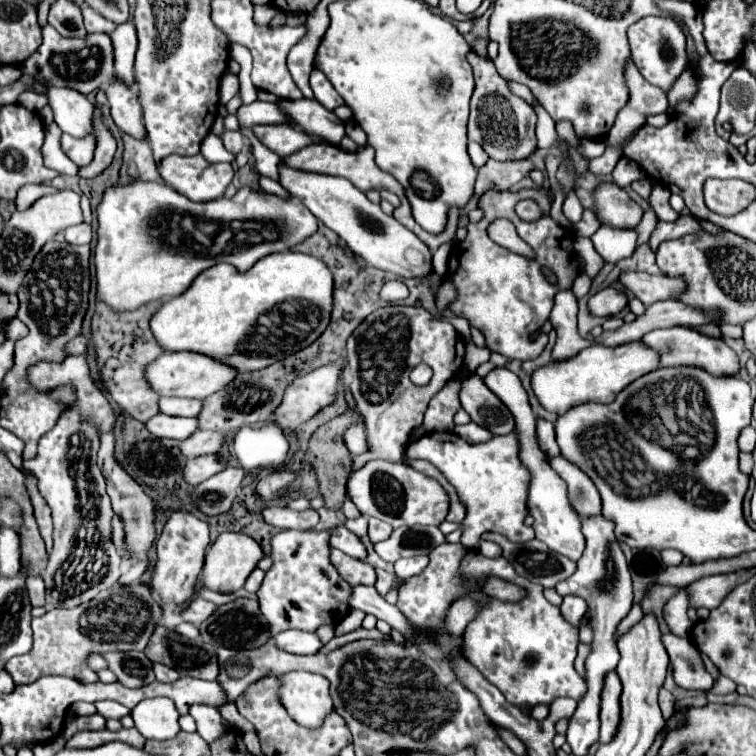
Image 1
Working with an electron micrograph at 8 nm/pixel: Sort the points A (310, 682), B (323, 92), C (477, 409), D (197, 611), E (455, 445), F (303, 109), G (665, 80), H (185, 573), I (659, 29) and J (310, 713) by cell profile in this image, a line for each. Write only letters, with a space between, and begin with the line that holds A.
A J
B
C
D
E
F
G I
H

